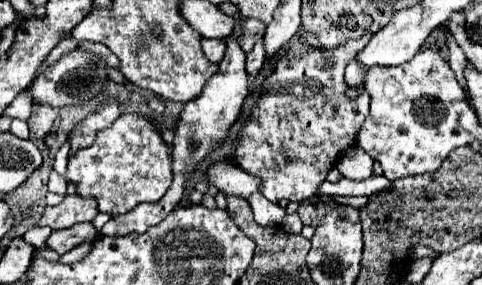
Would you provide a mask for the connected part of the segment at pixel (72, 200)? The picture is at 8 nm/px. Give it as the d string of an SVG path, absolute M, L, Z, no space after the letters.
M66 194L58 206L46 206L38 226L50 226L52 230L70 228L78 222L90 222L98 214L98 202L94 198L82 198L80 194Z

